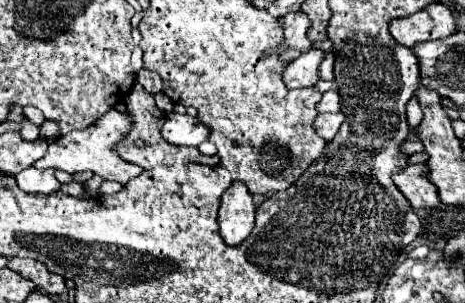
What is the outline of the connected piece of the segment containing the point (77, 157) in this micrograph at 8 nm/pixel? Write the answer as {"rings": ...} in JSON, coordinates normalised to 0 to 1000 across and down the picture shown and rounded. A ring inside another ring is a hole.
{"rings":[[[247,356],[234,363],[226,383],[213,383],[191,422],[183,429],[166,429],[166,436],[144,436],[135,449],[127,449],[114,475],[105,475],[101,508],[75,541],[80,554],[118,554],[118,561],[140,561],[148,574],[161,568],[178,568],[178,561],[196,561],[200,574],[222,581],[226,594],[247,594],[260,607],[273,607],[282,587],[299,581],[308,568],[303,548],[286,548],[273,541],[269,528],[260,528],[243,482],[252,469],[260,469],[260,455],[269,449],[269,436],[277,436],[282,416],[282,383],[273,370],[252,370]]]}

